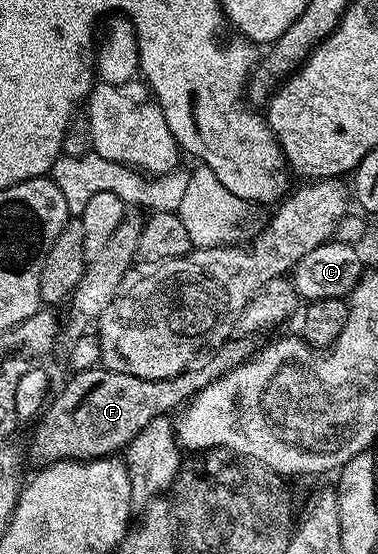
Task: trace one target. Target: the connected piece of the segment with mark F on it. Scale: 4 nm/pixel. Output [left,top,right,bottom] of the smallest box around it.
[26,332,257,468]

